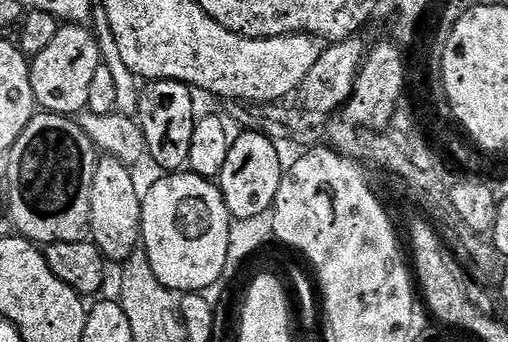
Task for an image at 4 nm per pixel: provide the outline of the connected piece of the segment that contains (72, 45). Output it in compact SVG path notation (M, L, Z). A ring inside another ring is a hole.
M84 24L61 25L58 36L54 36L50 48L46 48L46 52L38 52L38 56L31 59L32 87L36 105L41 111L75 116L87 107L94 72L102 64L96 38L87 30L88 28Z

